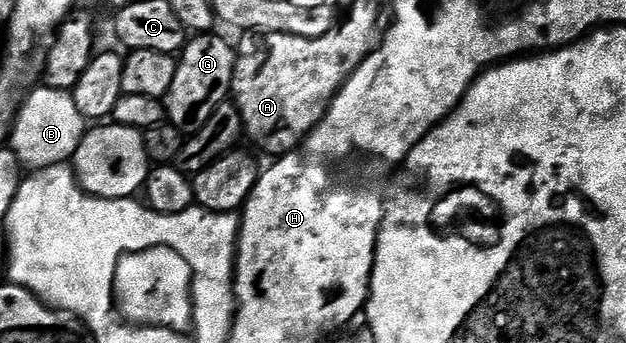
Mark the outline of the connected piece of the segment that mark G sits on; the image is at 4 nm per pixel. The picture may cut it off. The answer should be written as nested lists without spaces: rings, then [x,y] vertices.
[[[210,31],[190,36],[186,40],[185,48],[177,57],[177,70],[171,82],[171,91],[167,91],[163,99],[168,124],[174,125],[183,135],[198,133],[203,123],[215,115],[215,107],[226,101],[233,88],[237,50],[215,34]]]

